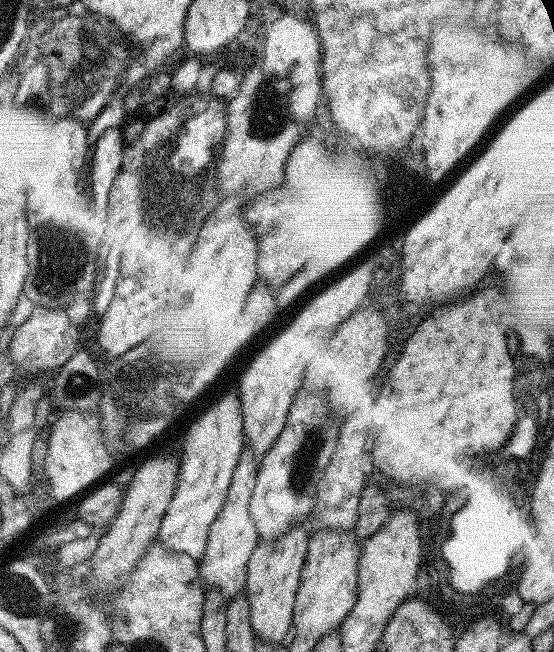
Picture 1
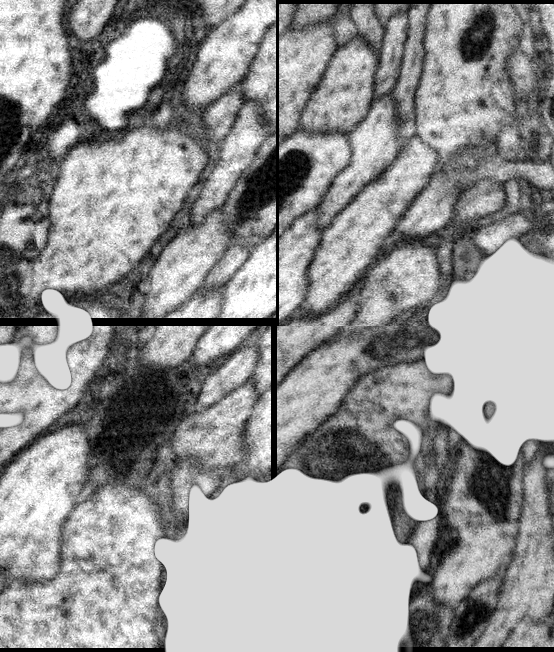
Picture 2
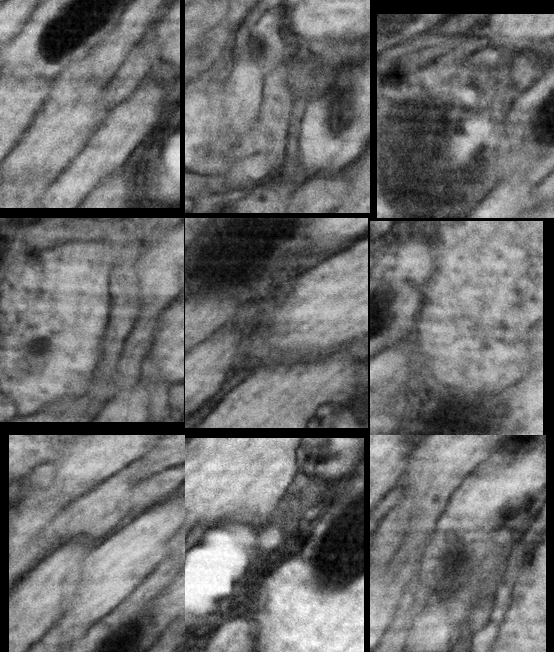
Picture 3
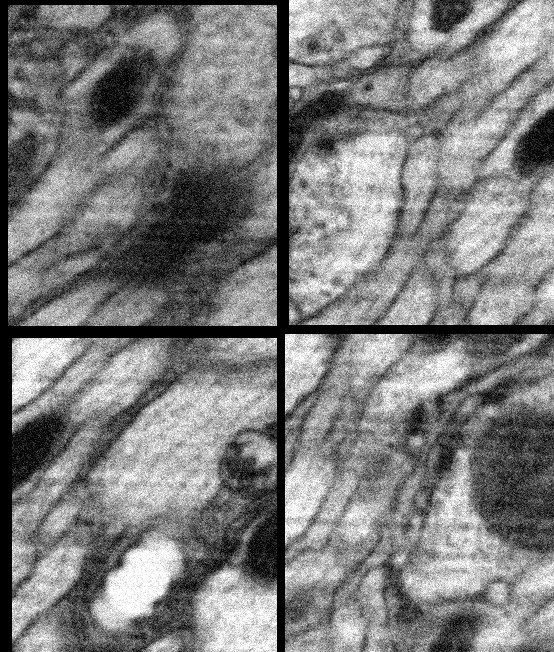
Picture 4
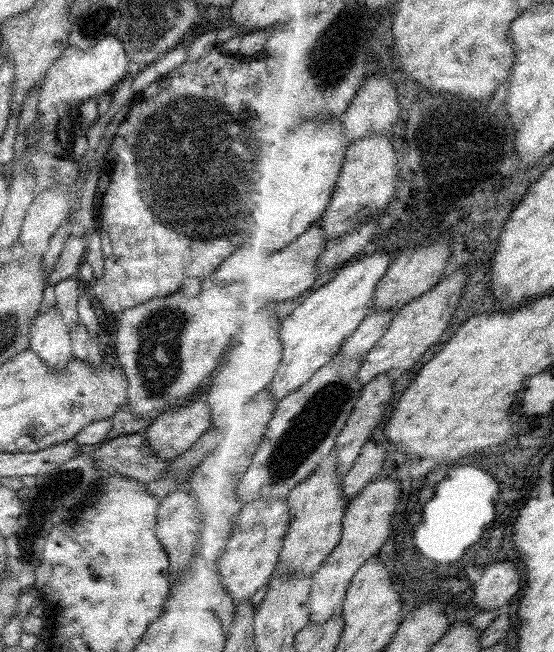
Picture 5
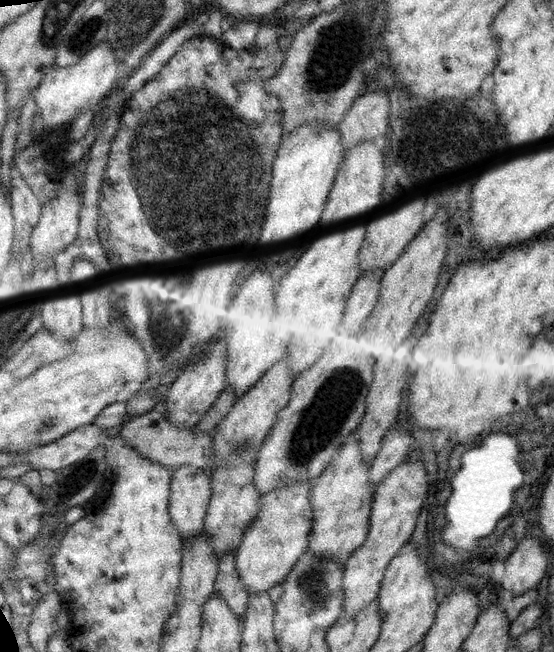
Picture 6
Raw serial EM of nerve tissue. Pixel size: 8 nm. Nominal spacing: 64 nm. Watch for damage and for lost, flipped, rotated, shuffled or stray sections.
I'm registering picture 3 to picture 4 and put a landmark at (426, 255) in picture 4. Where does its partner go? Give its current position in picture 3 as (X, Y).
(141, 360)

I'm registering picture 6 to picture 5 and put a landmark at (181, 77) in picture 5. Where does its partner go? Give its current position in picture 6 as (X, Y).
(169, 77)

